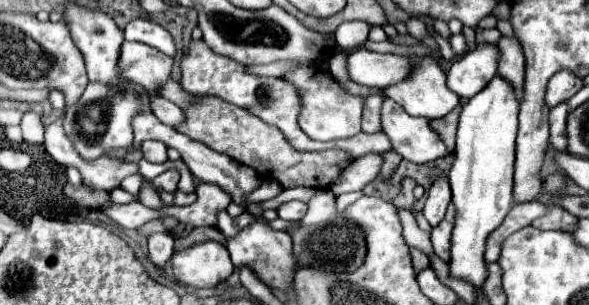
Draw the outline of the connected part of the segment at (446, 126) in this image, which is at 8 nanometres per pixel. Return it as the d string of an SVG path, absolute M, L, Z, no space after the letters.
M457 105L449 117L441 117L441 119L435 119L431 121L431 127L439 133L439 137L445 141L445 145L453 151L453 145L455 145L455 133L457 133L457 121L459 121L459 113L461 113L461 105Z

